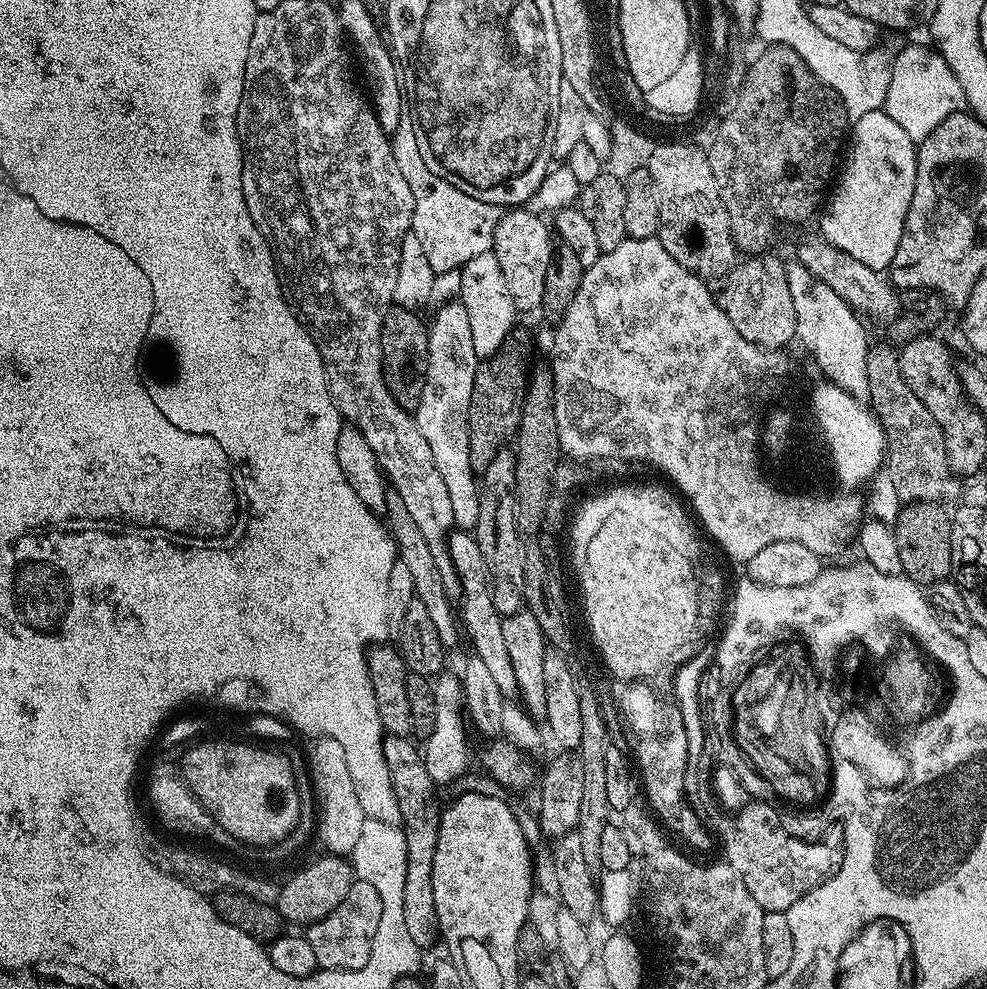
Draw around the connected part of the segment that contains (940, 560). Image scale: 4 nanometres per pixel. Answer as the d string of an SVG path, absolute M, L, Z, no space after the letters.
M931 500L908 502L903 507L900 517L894 520L903 575L921 586L931 586L939 580L949 579L953 575L950 546L952 518L949 509Z

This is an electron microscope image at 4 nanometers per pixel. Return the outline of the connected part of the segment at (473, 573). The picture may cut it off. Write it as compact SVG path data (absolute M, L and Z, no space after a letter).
M468 530L453 531L446 541L446 547L448 559L452 561L452 567L456 570L462 589L462 595L459 597L460 606L458 602L458 616L462 621L463 631L465 633L468 631L468 636L472 639L474 655L482 658L498 690L502 690L506 698L515 697L518 693L518 682L514 678L514 666L510 662L510 654L506 654L506 646L502 638L504 620L498 614L498 610L494 610L492 590L488 583L488 567L482 550L478 546L475 535Z

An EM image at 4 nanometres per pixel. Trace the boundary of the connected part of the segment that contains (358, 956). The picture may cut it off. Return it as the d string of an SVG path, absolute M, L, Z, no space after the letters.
M353 879L346 898L326 918L307 925L306 935L314 950L314 958L321 969L329 972L353 972L362 970L370 962L374 950L374 934L378 934L382 901L370 883Z

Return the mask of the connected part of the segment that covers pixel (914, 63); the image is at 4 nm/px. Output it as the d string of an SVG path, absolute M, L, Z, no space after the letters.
M908 44L900 53L895 53L890 74L890 86L886 90L886 102L882 111L910 138L917 142L927 138L936 127L950 114L961 111L965 107L964 91L958 86L958 78L954 78L954 70L946 66L946 58L942 58L935 47L924 44Z

